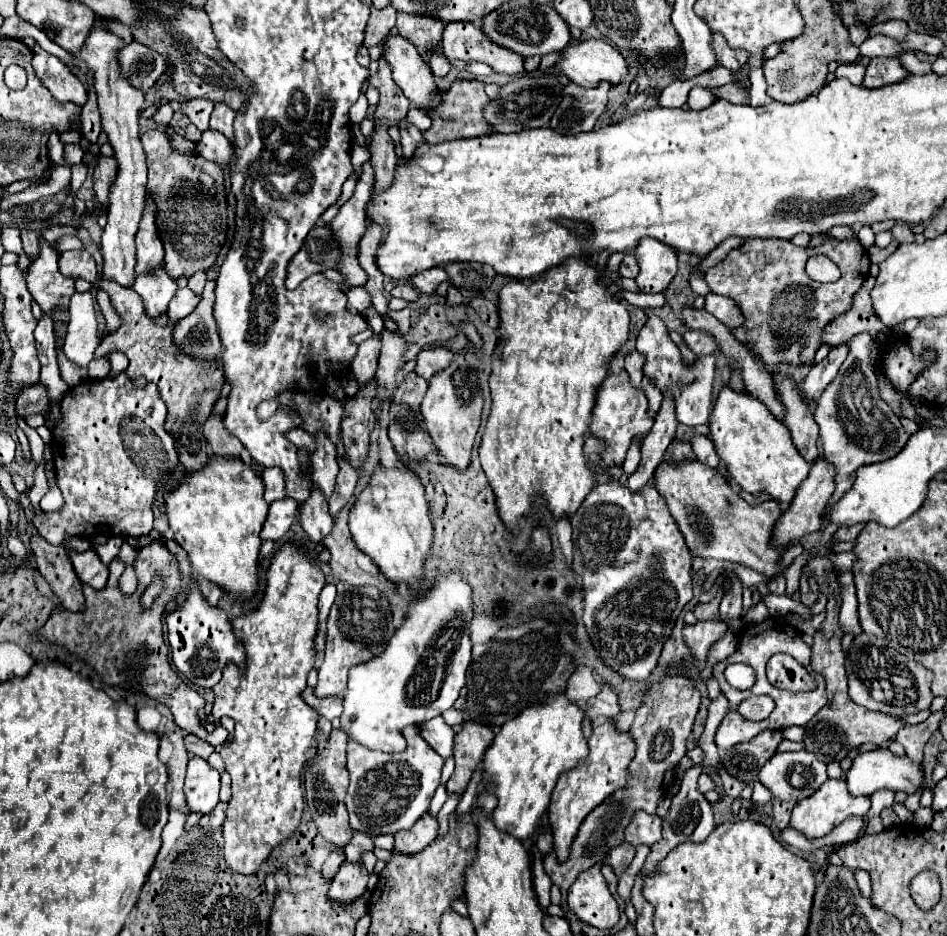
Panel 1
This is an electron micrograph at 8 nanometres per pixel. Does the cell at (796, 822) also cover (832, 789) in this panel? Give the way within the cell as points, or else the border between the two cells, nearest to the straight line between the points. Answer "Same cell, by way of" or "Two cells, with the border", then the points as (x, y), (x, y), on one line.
Same cell, by way of (826, 812)

